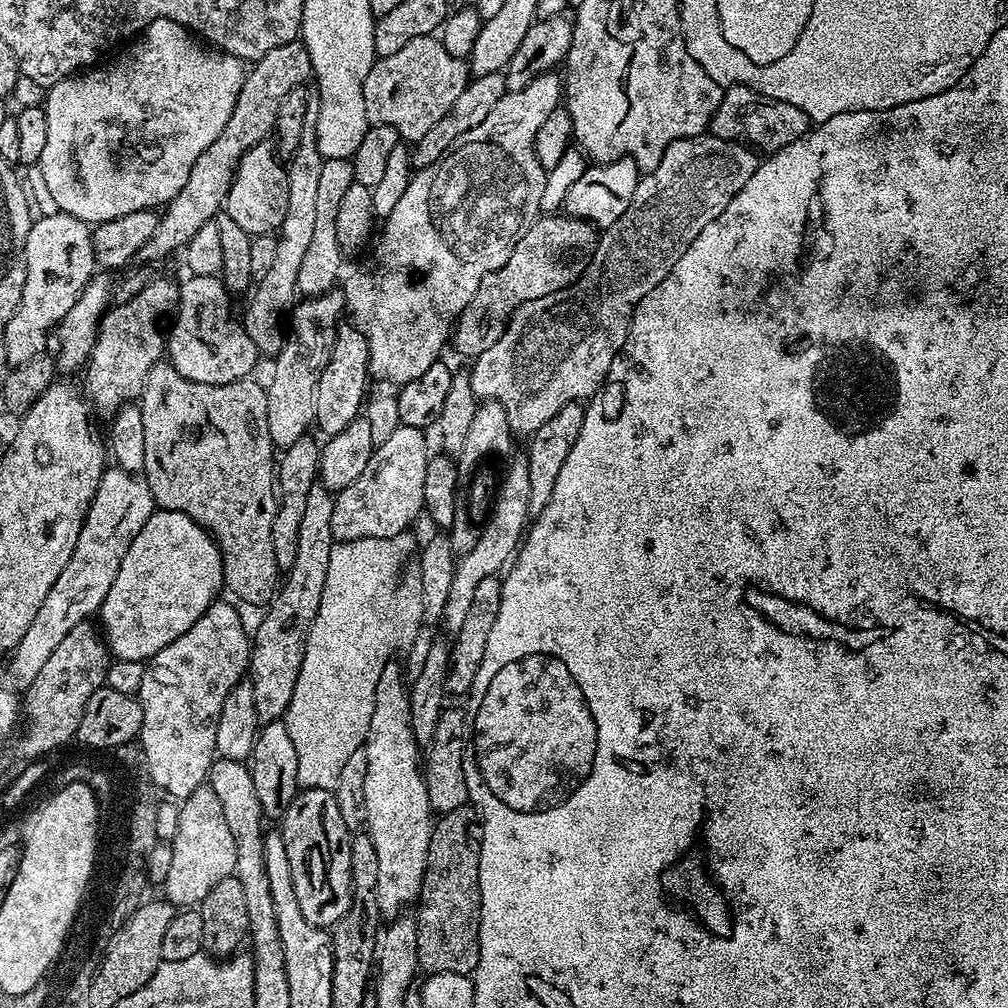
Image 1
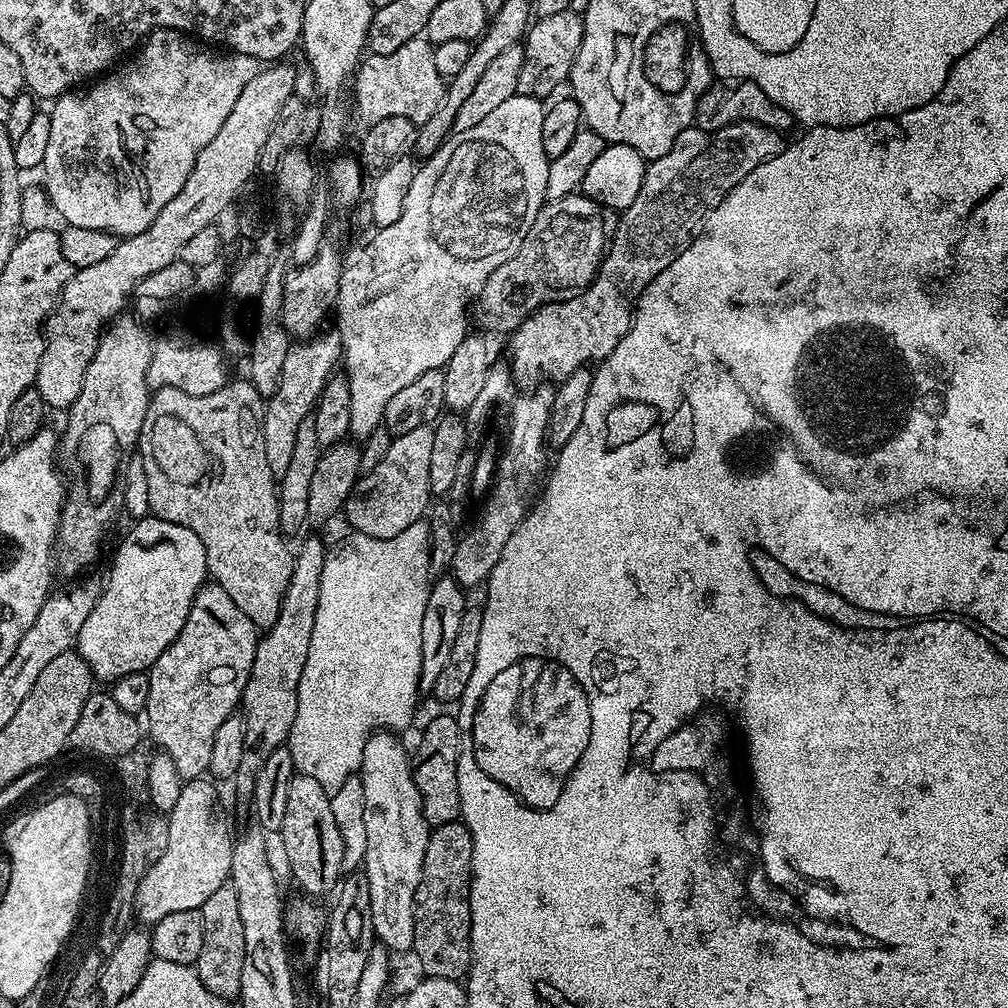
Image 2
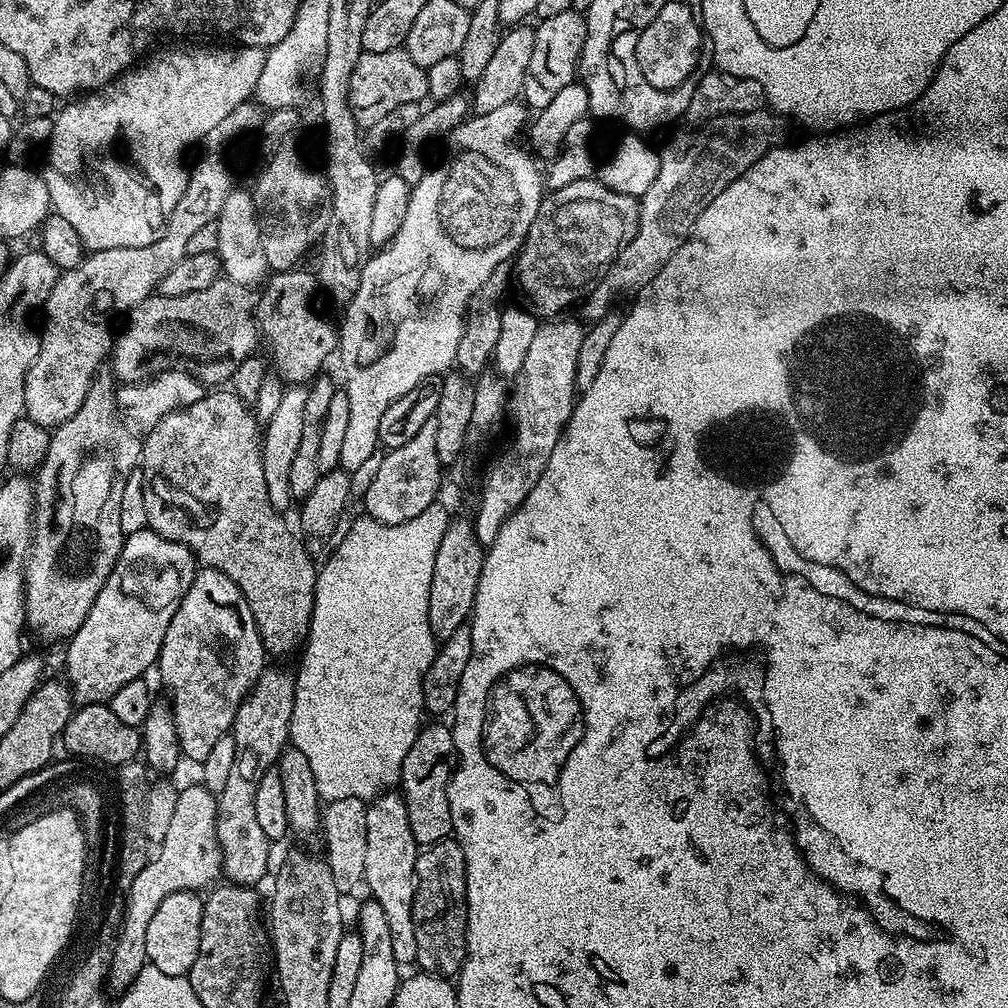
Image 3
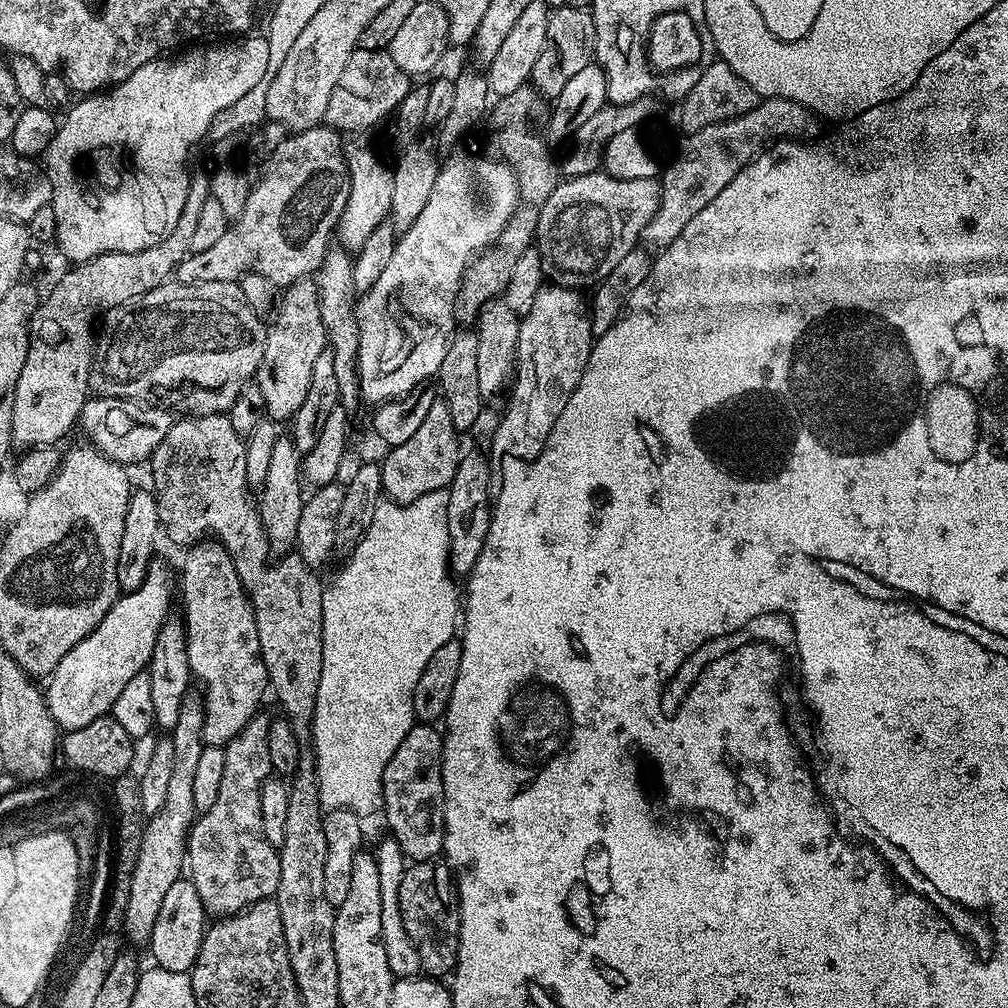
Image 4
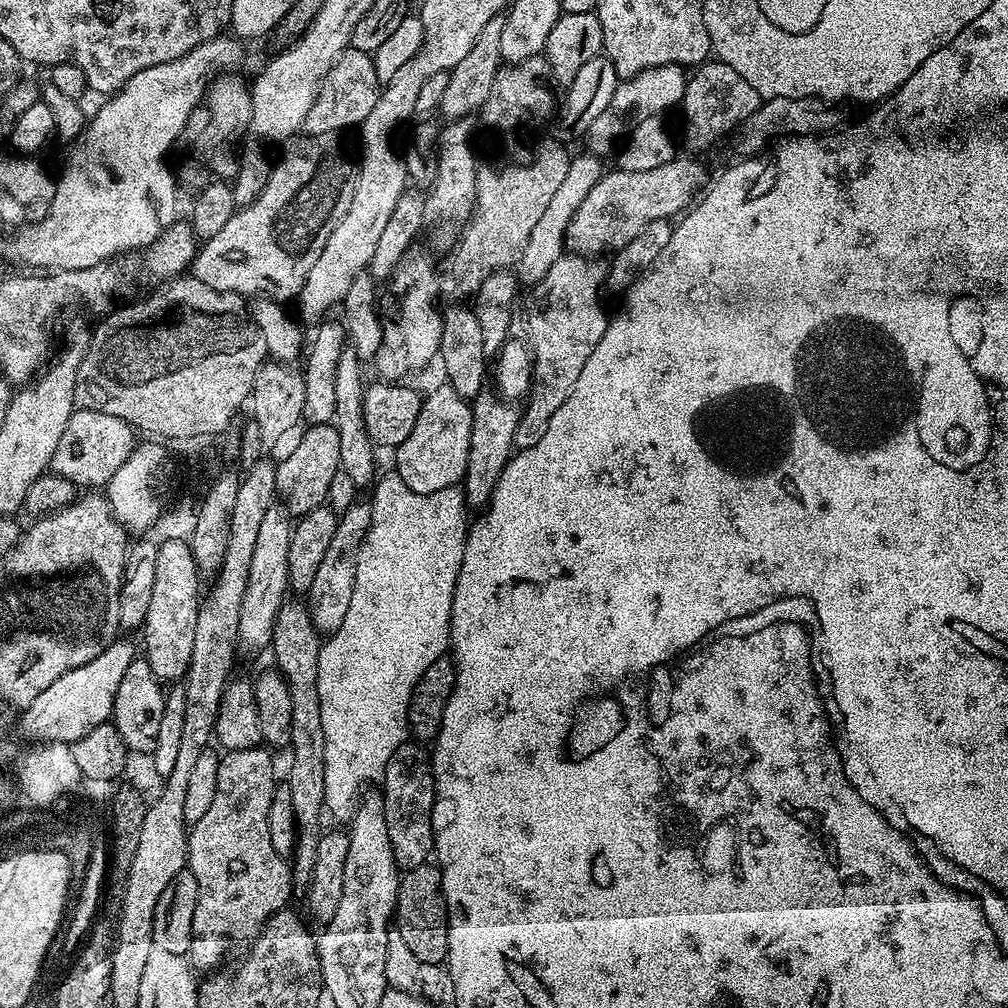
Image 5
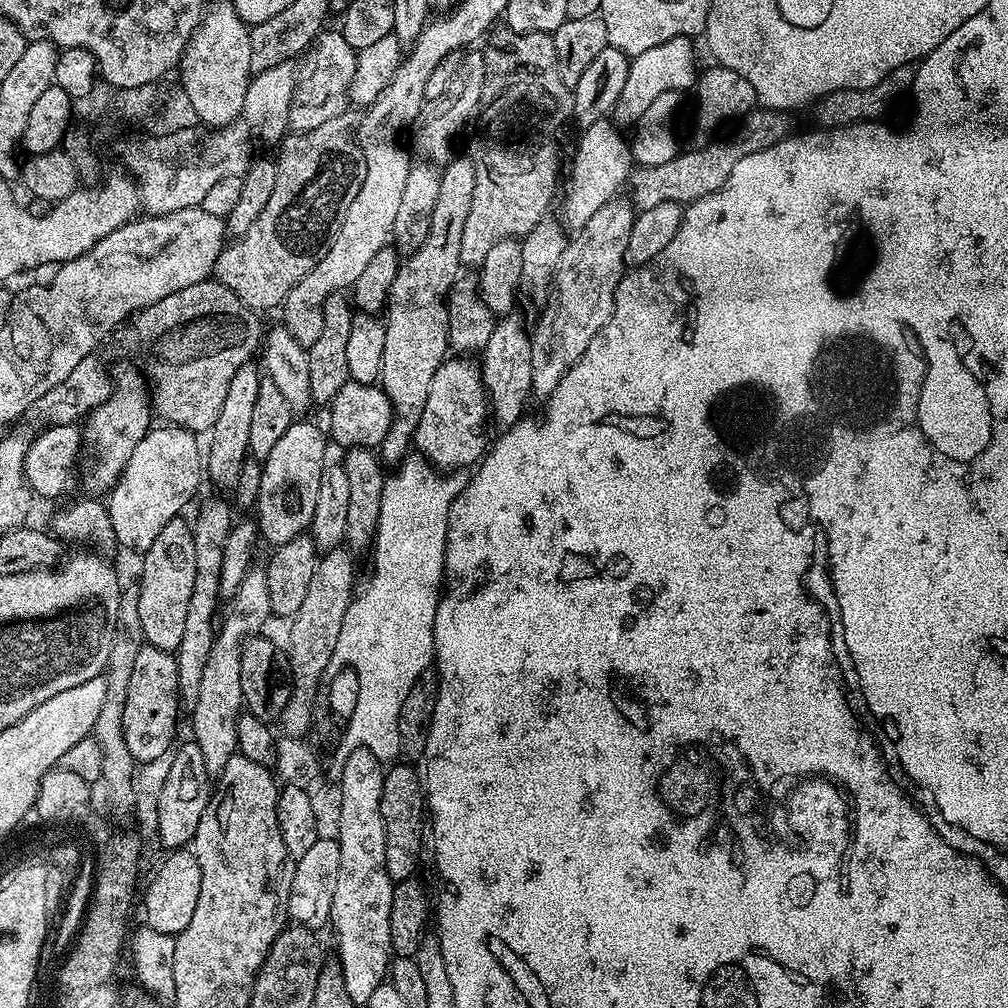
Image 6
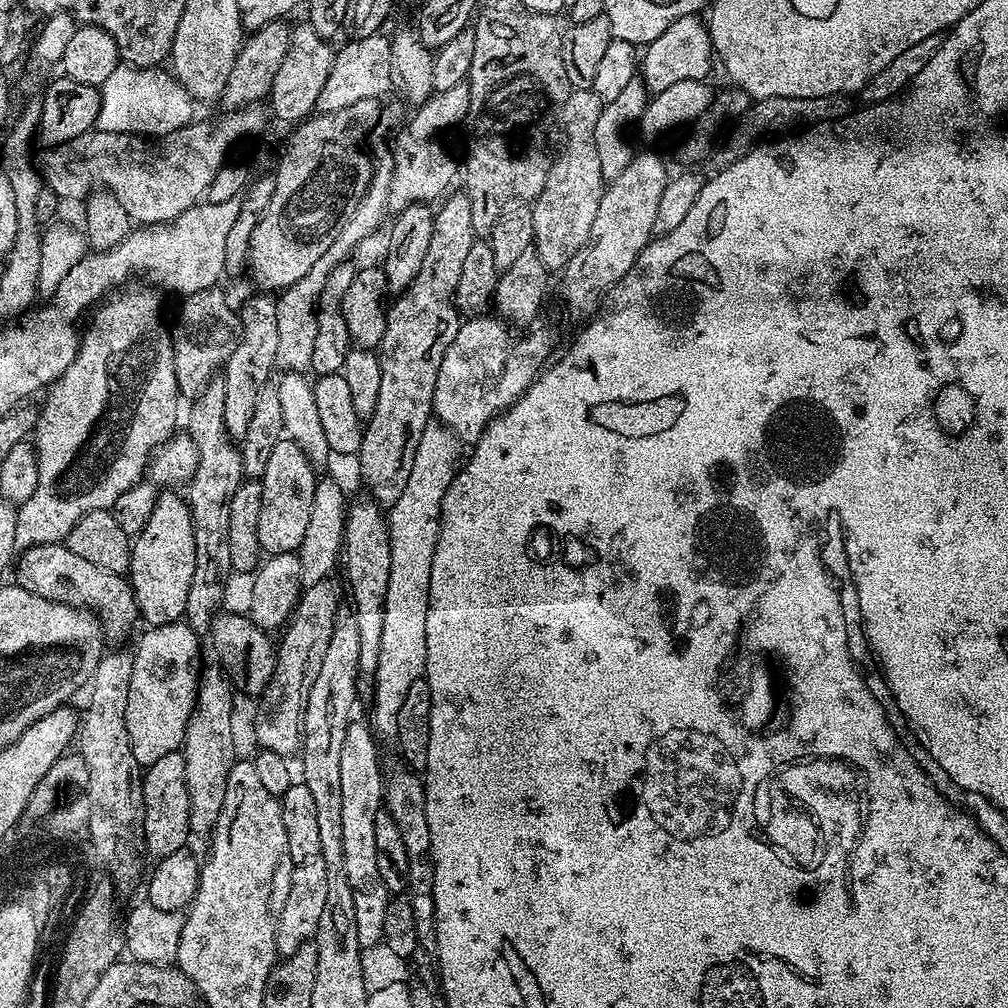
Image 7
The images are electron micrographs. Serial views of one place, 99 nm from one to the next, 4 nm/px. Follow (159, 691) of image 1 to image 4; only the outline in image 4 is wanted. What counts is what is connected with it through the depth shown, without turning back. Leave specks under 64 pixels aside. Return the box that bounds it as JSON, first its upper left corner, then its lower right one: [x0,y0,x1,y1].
[178,538,270,748]

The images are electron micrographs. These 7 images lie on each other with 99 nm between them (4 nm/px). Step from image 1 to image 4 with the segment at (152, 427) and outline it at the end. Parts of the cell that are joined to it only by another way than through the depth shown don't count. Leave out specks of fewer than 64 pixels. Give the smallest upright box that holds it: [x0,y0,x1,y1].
[150,414,325,746]

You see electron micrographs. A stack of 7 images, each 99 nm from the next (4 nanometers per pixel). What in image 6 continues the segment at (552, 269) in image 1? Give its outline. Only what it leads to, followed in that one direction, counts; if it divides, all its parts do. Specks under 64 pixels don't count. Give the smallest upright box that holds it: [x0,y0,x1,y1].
[630,106,793,210]

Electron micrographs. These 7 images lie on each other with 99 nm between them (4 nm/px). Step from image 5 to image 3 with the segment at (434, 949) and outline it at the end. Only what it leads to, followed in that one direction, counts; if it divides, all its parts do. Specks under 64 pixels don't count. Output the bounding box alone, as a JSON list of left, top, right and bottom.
[412,838,468,978]

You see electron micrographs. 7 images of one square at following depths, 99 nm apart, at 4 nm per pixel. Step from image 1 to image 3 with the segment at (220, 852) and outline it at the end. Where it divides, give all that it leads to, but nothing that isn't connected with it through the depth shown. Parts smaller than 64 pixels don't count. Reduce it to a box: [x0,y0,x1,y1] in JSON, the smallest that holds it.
[107,782,224,994]

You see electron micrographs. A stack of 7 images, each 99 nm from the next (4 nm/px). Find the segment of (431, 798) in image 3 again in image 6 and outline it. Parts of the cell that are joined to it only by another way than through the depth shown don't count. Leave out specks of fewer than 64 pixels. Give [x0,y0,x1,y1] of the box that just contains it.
[379,764,426,883]

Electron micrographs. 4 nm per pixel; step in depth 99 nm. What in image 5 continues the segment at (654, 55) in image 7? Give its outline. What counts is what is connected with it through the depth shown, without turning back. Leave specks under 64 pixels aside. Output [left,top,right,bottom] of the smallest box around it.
[586,64,688,158]

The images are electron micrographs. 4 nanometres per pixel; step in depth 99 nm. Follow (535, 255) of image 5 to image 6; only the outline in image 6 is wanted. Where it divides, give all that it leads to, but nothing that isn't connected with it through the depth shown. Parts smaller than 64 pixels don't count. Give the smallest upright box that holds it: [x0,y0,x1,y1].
[559,118,634,234]

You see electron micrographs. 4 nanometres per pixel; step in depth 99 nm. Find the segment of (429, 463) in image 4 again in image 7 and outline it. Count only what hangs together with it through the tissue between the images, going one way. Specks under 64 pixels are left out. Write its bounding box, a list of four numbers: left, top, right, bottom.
[432,315,550,446]

